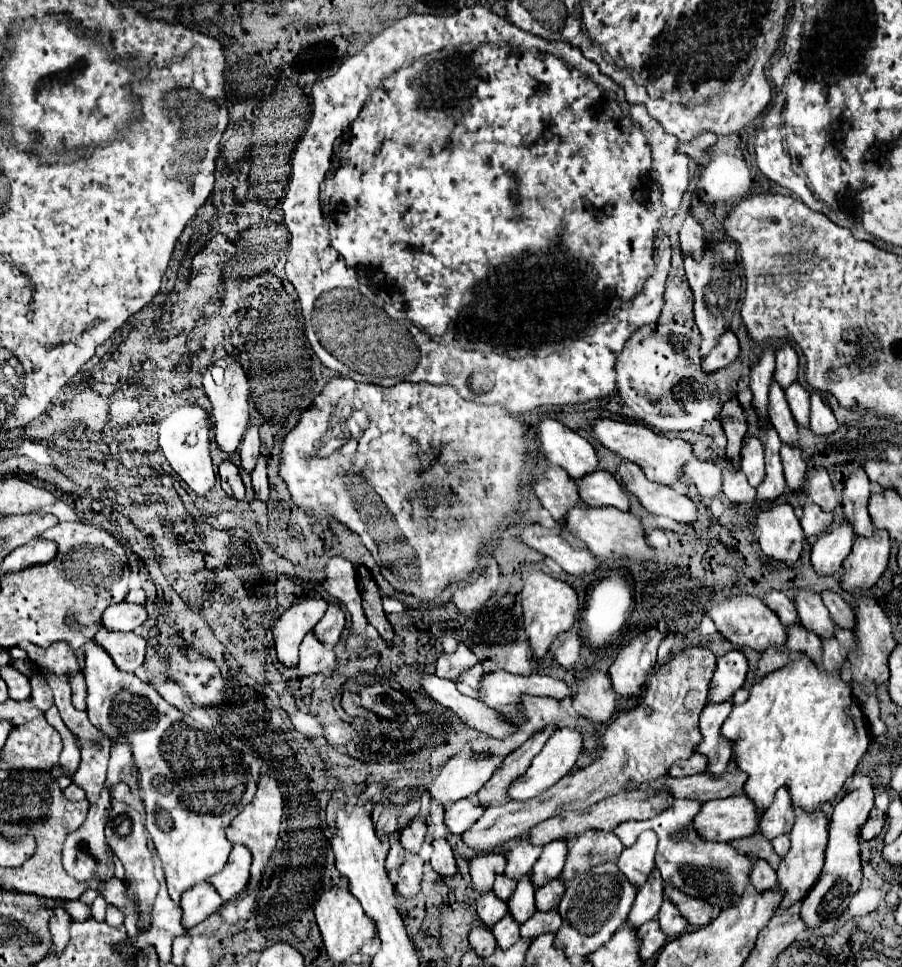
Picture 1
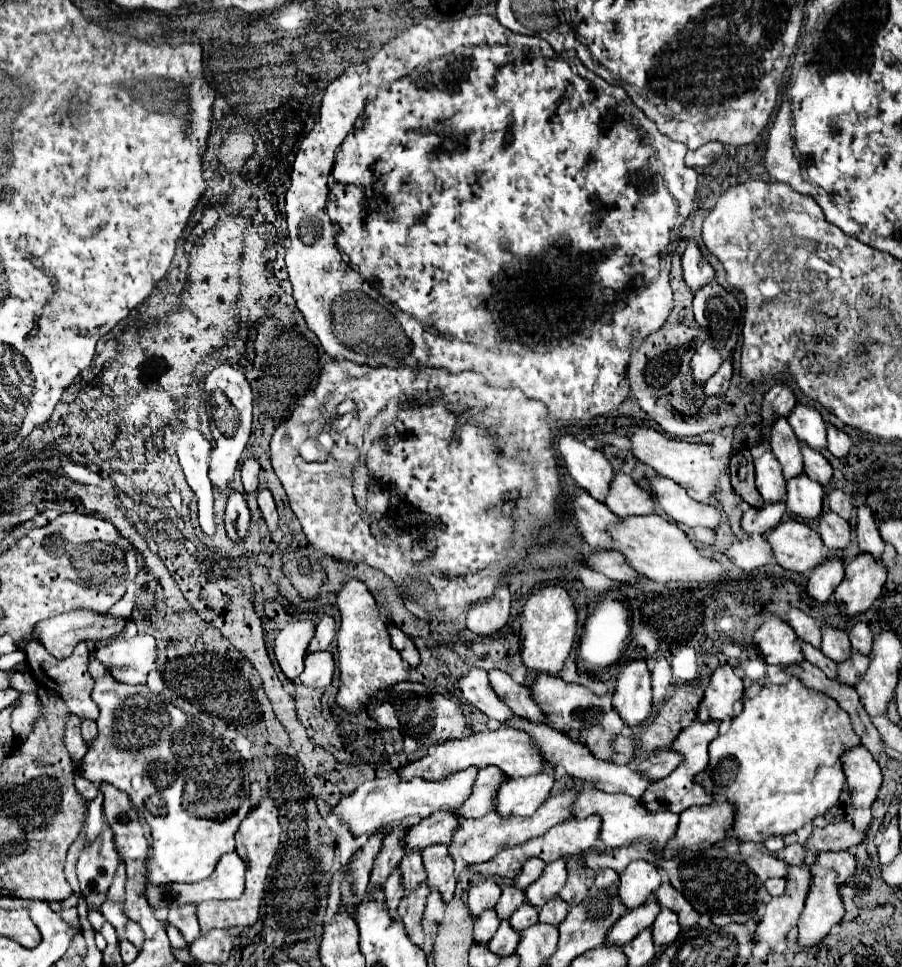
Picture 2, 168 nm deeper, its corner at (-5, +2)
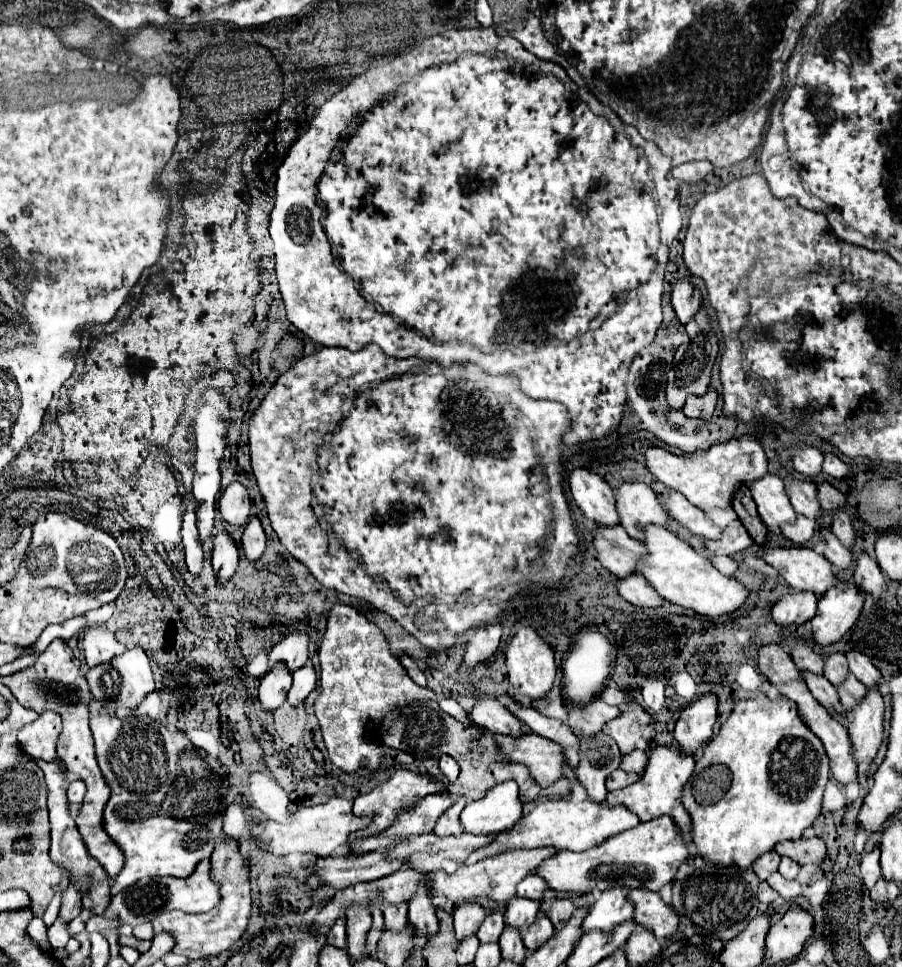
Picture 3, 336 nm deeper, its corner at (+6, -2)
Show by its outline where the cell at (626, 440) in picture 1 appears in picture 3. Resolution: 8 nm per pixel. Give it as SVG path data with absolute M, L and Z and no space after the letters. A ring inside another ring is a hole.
M744 436L740 440L716 444L702 456L698 456L698 454L676 456L664 448L648 448L644 456L646 456L648 470L660 482L664 482L668 488L684 494L688 498L688 502L692 502L694 506L698 506L704 512L712 510L712 508L730 508L734 490L740 484L754 482L768 472L768 460L766 460L766 454L756 436Z

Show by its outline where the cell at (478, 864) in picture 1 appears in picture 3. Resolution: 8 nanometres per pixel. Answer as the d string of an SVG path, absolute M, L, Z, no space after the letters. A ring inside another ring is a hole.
M474 902L460 904L460 906L454 910L456 940L462 942L464 938L476 934L478 928L480 928L480 924L484 922L484 918L486 918L486 910L484 910L480 904L474 904Z

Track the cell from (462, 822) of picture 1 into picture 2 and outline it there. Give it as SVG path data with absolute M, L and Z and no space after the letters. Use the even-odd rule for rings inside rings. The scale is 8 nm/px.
M451 810L435 812L409 828L405 844L407 848L421 848L421 850L433 844L449 844L461 820L463 818L459 818L459 814Z

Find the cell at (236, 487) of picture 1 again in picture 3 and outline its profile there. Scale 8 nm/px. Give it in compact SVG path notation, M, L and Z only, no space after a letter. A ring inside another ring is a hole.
M226 532L216 534L214 550L212 550L212 566L220 586L226 586L232 580L238 568L238 556L240 556L240 550L236 542Z

